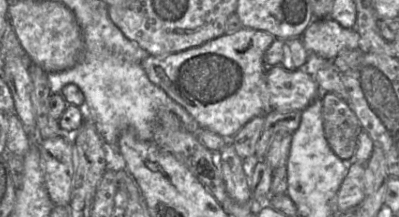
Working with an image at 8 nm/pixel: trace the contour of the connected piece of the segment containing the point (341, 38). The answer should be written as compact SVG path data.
M331 18L314 19L303 32L302 42L310 55L332 60L343 50L359 48L360 35Z

